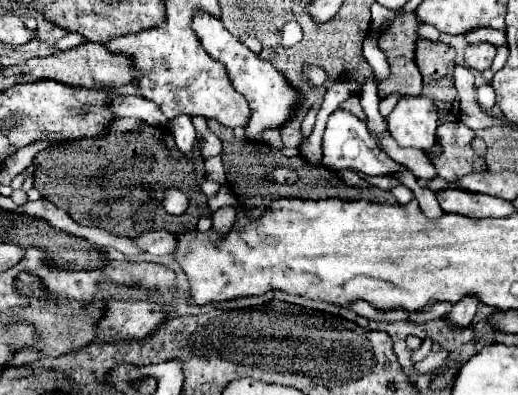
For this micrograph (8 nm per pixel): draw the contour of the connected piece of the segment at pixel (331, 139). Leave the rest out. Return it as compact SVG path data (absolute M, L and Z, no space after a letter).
M339 108L329 116L327 122L327 130L323 136L323 164L329 170L345 170L345 168L353 168L365 176L393 176L397 172L407 170L403 164L397 164L395 160L391 160L379 146L377 142L371 138L365 122L361 122L357 116L353 116L351 112Z

